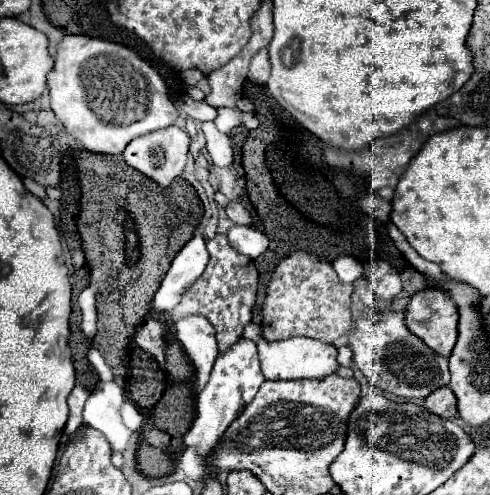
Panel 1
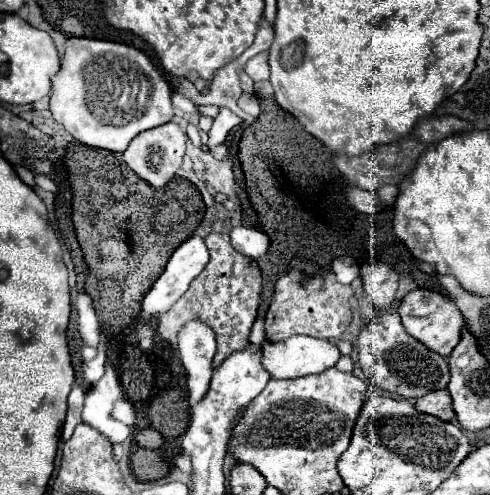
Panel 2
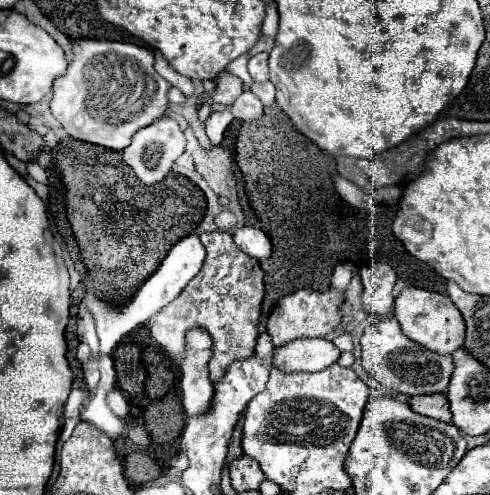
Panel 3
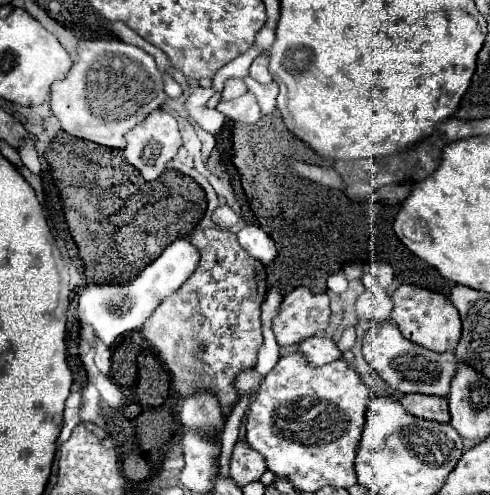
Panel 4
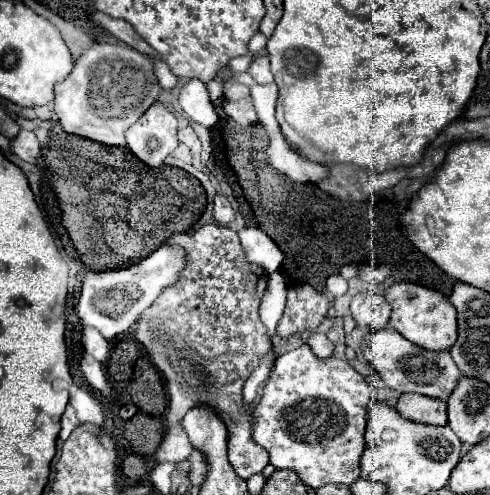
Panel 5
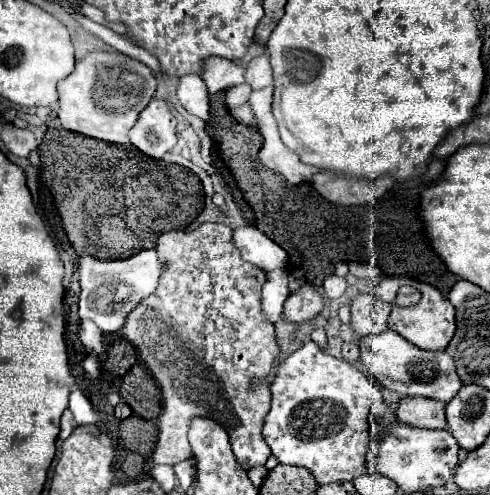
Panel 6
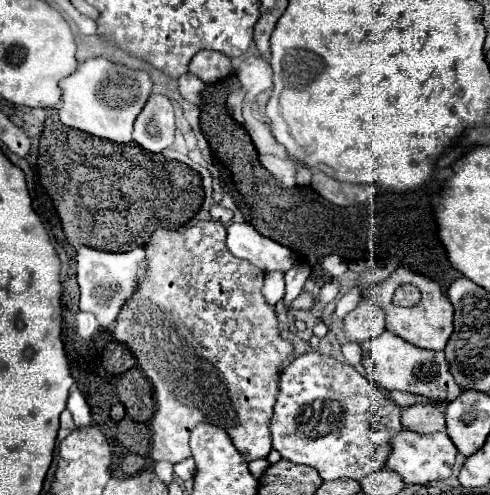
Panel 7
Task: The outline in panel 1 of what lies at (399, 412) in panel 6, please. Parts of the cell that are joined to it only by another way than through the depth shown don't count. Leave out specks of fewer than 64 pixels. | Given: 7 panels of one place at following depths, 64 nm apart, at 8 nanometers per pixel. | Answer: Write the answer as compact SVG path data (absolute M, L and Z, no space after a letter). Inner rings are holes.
M448 386L432 392L432 396L428 396L428 400L424 400L424 408L430 410L432 414L438 414L444 418L454 418L458 414L456 396Z

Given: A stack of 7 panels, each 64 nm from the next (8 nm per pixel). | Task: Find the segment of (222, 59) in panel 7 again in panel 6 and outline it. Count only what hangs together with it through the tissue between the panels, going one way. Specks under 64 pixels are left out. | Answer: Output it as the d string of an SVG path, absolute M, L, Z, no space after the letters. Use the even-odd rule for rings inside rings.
M212 58L212 60L206 60L202 78L208 86L208 92L216 94L220 90L226 90L230 82L244 84L244 68L236 66L234 62L228 62L228 60Z

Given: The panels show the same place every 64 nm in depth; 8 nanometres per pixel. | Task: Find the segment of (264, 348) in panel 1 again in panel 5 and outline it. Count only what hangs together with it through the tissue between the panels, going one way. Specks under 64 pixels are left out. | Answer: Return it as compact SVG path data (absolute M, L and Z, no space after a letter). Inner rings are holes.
M310 334L310 338L306 340L306 344L310 346L310 350L314 352L314 356L318 356L320 360L326 360L334 354L334 344L326 338L326 334Z

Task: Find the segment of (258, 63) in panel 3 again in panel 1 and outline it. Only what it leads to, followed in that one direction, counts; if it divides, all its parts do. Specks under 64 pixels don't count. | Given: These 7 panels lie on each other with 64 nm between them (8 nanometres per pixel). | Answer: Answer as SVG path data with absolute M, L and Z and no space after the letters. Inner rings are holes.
M262 48L254 54L252 62L250 62L250 72L248 78L256 84L266 84L270 78L270 60L268 60L268 50Z

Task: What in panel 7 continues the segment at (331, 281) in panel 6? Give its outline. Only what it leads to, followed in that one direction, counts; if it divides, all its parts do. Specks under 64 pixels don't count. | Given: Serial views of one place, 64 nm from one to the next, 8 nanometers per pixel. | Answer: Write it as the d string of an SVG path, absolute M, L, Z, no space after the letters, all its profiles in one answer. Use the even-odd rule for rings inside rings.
M326 282L326 284L322 286L322 290L320 290L318 300L320 300L322 304L328 304L328 302L332 302L332 300L338 296L338 292L340 292L340 284L338 284L338 282Z

